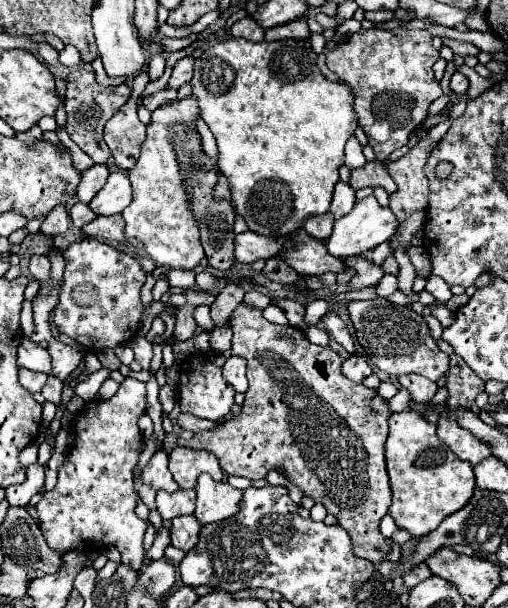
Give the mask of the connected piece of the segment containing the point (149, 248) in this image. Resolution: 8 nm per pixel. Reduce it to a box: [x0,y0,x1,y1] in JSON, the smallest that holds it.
[123,96,205,270]

